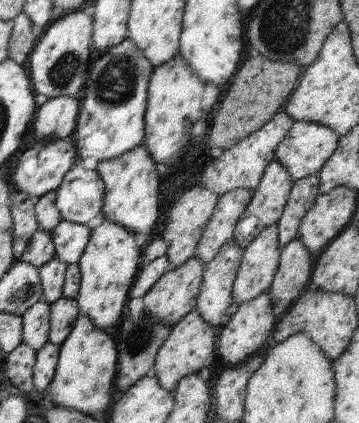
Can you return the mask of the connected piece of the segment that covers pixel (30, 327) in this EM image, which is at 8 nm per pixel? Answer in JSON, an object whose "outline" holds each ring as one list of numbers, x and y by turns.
{"outline":[[43,299,37,302,24,319,24,342,35,352,49,343,50,327,52,323,52,304]]}

